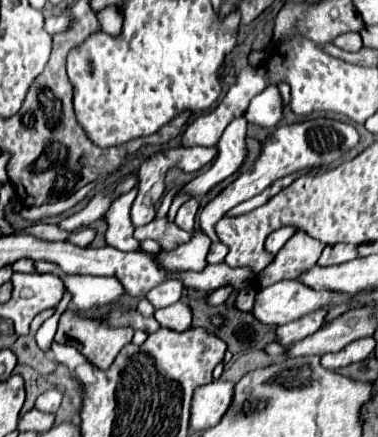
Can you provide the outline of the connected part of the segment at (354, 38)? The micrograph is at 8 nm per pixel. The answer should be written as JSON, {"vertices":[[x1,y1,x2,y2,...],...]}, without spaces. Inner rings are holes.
{"vertices":[[344,33,334,39,334,45,344,51,358,51,358,33]]}

